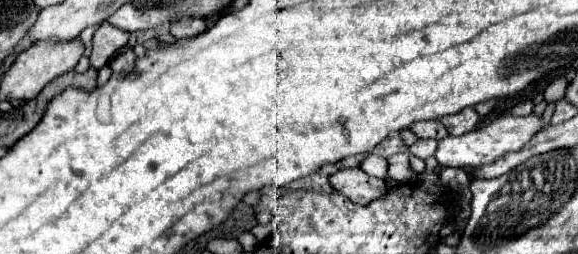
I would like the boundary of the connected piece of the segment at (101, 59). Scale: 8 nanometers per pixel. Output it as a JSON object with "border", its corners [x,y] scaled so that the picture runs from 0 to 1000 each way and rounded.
{"border":[[[185,87],[175,94],[175,110],[161,134],[161,181],[157,181],[157,260],[161,268],[175,268],[182,252],[189,252],[189,236],[209,205],[220,181],[223,157],[223,126],[213,126]]]}

